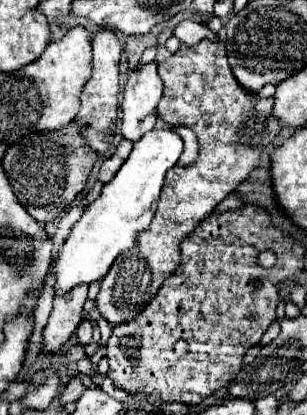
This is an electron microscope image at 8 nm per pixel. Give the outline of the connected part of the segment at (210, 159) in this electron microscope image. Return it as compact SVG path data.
M203 38L197 46L181 46L173 56L159 64L159 76L165 84L159 102L159 116L171 126L187 126L199 142L199 156L185 168L171 168L161 190L159 208L151 226L139 234L135 248L119 254L107 278L101 282L95 306L111 324L133 320L157 294L167 276L181 260L179 244L189 236L215 206L233 192L249 172L259 166L261 144L267 144L281 132L279 118L273 116L273 98L259 98L255 92L239 86L227 62L223 42Z

